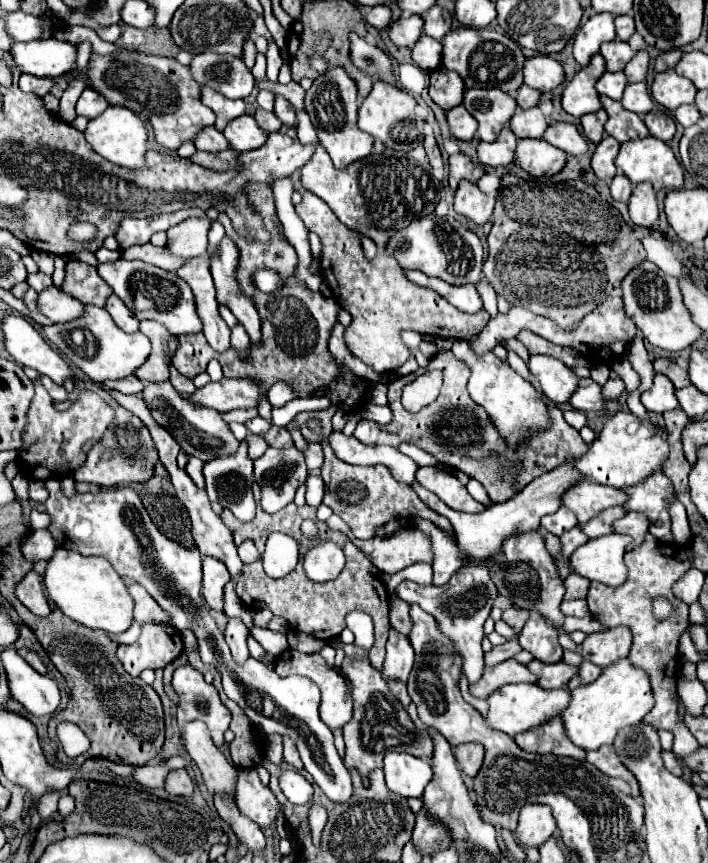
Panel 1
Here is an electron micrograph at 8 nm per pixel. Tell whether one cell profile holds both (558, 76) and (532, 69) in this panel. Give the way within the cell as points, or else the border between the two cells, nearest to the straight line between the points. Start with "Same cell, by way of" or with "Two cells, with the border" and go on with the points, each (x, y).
Same cell, by way of (544, 76)

